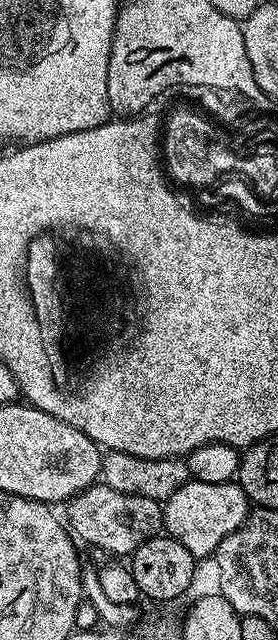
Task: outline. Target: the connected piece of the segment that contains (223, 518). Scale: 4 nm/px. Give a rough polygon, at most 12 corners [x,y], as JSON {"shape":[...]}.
{"shape":[[190,480],[161,520],[198,559],[242,525],[251,502],[236,480]]}

